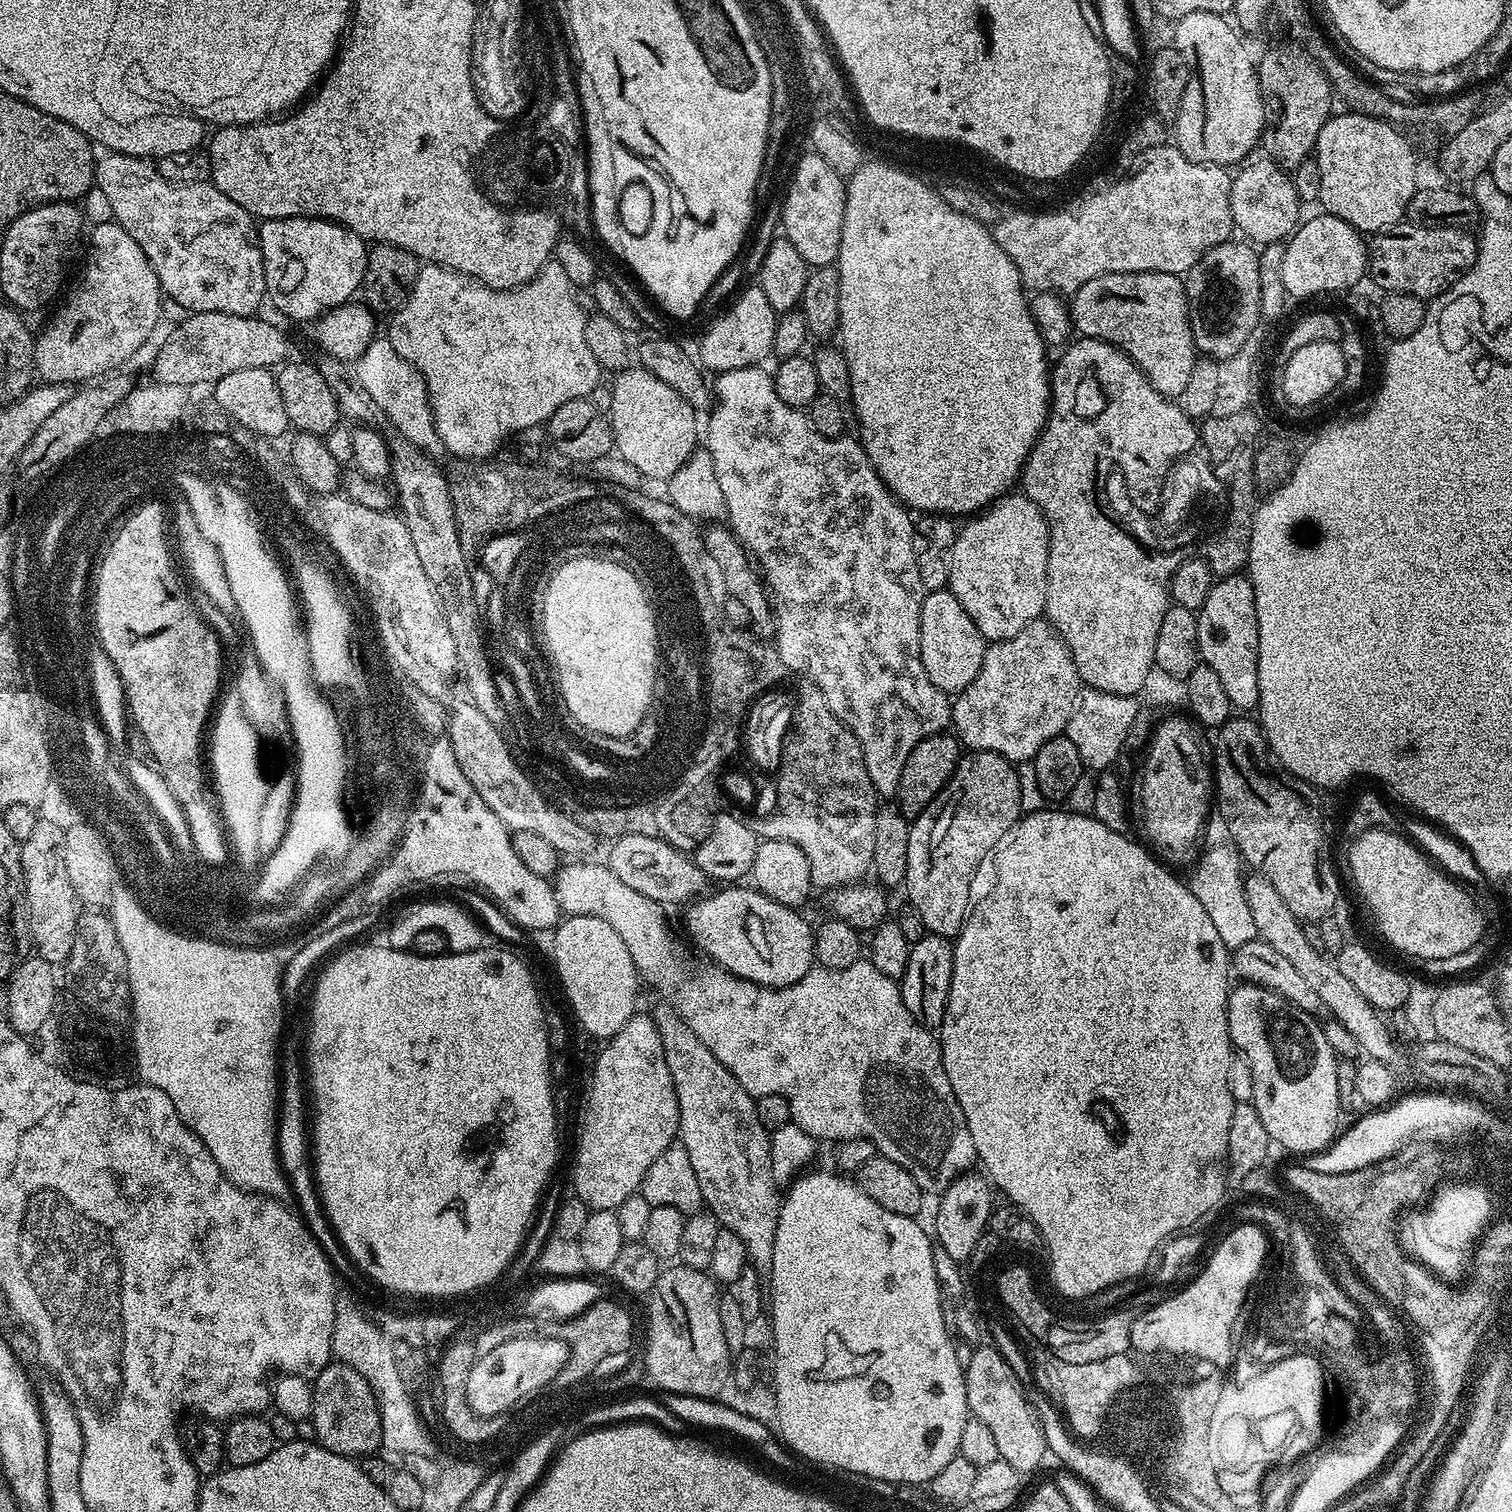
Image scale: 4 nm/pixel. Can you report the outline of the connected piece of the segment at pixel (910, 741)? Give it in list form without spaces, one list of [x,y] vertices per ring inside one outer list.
[[[760,366],[730,370],[719,373],[715,377],[716,384],[714,380],[714,403],[707,413],[709,416],[706,450],[710,458],[714,458],[714,474],[718,474],[718,486],[722,490],[722,498],[726,498],[728,511],[726,520],[731,531],[736,533],[737,540],[741,541],[750,553],[766,585],[774,624],[776,620],[774,647],[782,658],[785,669],[789,673],[801,672],[804,678],[816,684],[818,690],[822,690],[826,698],[826,706],[830,706],[830,710],[834,710],[834,714],[849,728],[854,738],[858,738],[866,762],[866,774],[870,774],[870,782],[877,797],[892,798],[898,790],[898,782],[902,778],[902,766],[906,766],[906,758],[910,758],[910,750],[914,750],[918,742],[945,731],[952,722],[952,700],[949,693],[938,690],[938,686],[930,682],[926,674],[926,666],[922,666],[920,619],[926,590],[922,586],[922,578],[918,578],[914,516],[884,485],[883,478],[874,470],[859,439],[852,437],[851,440],[851,435],[848,434],[835,438],[818,434],[818,430],[814,430],[814,426],[801,409],[786,406],[786,402],[778,398],[773,373],[763,372],[764,370]]]

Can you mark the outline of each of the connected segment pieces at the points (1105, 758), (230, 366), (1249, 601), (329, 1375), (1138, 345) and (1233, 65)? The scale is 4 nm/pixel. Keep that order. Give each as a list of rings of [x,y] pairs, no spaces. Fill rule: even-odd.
[[[1085,687],[1081,691],[1080,701],[1076,703],[1066,735],[1074,742],[1085,769],[1108,770],[1115,765],[1120,752],[1124,751],[1124,743],[1130,734],[1130,726],[1134,725],[1137,711],[1136,696],[1119,696],[1090,687]]]
[[[193,312],[181,324],[171,329],[172,333],[163,337],[157,360],[150,367],[155,383],[172,383],[174,386],[191,388],[193,386],[215,386],[226,374],[234,374],[234,370],[254,370],[255,368],[275,369],[289,359],[288,340],[284,332],[276,324],[268,320],[260,320],[259,315],[239,316],[238,314],[222,314],[221,312]]]
[[[1247,575],[1222,576],[1213,583],[1210,594],[1206,594],[1206,602],[1196,613],[1196,651],[1199,659],[1218,674],[1222,686],[1226,690],[1226,698],[1230,698],[1233,709],[1248,712],[1259,705],[1258,698],[1258,610],[1254,610],[1254,586]]]
[[[329,1362],[311,1381],[314,1394],[312,1422],[316,1431],[315,1443],[339,1456],[363,1458],[381,1451],[382,1422],[380,1407],[370,1390],[370,1382],[358,1374],[357,1368],[341,1362]]]
[[[1111,272],[1090,278],[1090,282],[1071,293],[1070,311],[1072,327],[1081,337],[1104,340],[1119,348],[1144,371],[1145,378],[1152,383],[1154,390],[1169,398],[1178,398],[1182,390],[1186,390],[1186,382],[1190,382],[1190,370],[1194,370],[1198,353],[1188,317],[1188,289],[1177,273]]]
[[[1195,12],[1175,21],[1174,46],[1188,57],[1192,73],[1174,121],[1174,143],[1186,158],[1199,164],[1233,166],[1247,161],[1253,155],[1252,147],[1261,143],[1264,95],[1260,93],[1254,56],[1252,60],[1240,41],[1241,33],[1224,20],[1215,12]]]

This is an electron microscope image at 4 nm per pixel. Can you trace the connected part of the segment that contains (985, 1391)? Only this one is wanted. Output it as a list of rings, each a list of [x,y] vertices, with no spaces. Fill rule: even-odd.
[[[991,1343],[974,1348],[970,1366],[964,1368],[964,1381],[969,1413],[990,1426],[998,1442],[1000,1459],[1010,1462],[1022,1474],[1034,1471],[1043,1462],[1044,1455],[1049,1455],[1050,1440],[1033,1401],[1024,1393],[1025,1381],[1017,1378],[1016,1371]]]

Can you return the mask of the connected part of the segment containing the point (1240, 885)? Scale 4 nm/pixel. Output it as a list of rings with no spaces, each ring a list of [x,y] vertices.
[[[1231,843],[1216,844],[1197,862],[1196,869],[1192,872],[1192,880],[1190,879],[1194,898],[1202,902],[1206,914],[1210,914],[1210,922],[1214,922],[1218,935],[1229,950],[1248,940],[1257,939],[1254,914],[1250,912],[1250,902],[1246,902],[1246,876],[1245,873],[1240,873],[1240,864],[1242,868],[1242,857]]]

